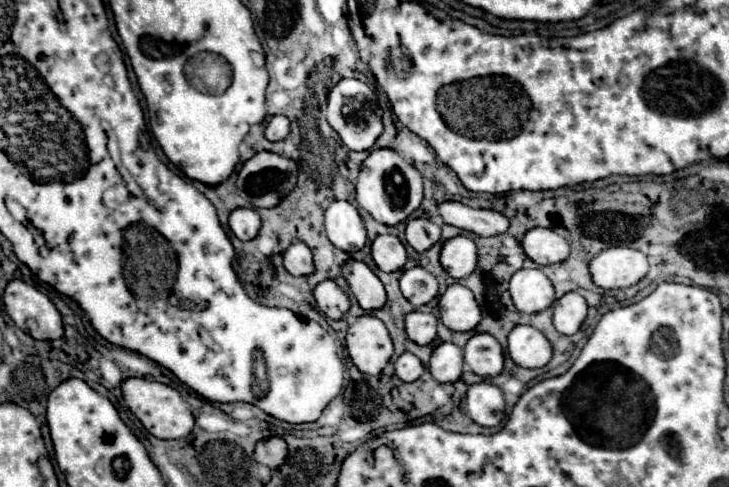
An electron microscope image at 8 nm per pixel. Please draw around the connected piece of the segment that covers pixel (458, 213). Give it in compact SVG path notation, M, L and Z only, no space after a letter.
M445 201L439 205L439 213L445 223L455 225L459 229L473 231L481 237L491 237L505 233L509 221L505 215L491 209L473 209L459 201Z

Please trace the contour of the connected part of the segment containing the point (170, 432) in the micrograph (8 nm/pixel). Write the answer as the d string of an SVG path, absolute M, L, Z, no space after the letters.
M131 377L121 383L121 391L123 391L125 405L131 409L131 413L143 423L143 427L151 435L155 435L159 439L181 439L191 433L193 423L195 423L193 415L185 407L185 403L181 401L181 395L175 389L171 389L163 383L157 383L157 381Z

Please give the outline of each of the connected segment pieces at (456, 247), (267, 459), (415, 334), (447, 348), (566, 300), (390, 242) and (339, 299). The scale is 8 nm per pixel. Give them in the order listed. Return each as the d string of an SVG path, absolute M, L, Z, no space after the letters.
M463 235L447 239L443 243L439 261L441 261L443 269L453 279L461 279L461 277L469 275L475 269L475 265L477 265L475 243L469 237L463 237Z
M281 437L261 439L255 445L255 461L267 467L279 467L287 455L287 443Z
M411 311L405 317L407 337L417 345L427 345L437 335L437 319L431 313Z
M441 343L433 349L429 371L439 383L455 383L461 375L463 351L453 343Z
M575 291L565 293L561 299L553 303L553 325L563 335L577 333L585 315L587 315L587 303Z
M393 235L375 237L375 241L371 245L371 255L373 255L375 265L385 273L399 271L407 261L407 253L405 253L403 243Z
M321 281L315 291L317 307L329 317L329 319L341 319L343 313L349 309L347 295L335 285L335 281Z

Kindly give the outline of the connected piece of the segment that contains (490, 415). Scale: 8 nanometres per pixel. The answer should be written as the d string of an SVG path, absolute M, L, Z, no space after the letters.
M475 383L467 389L467 415L483 427L495 427L505 417L505 399L497 385Z

